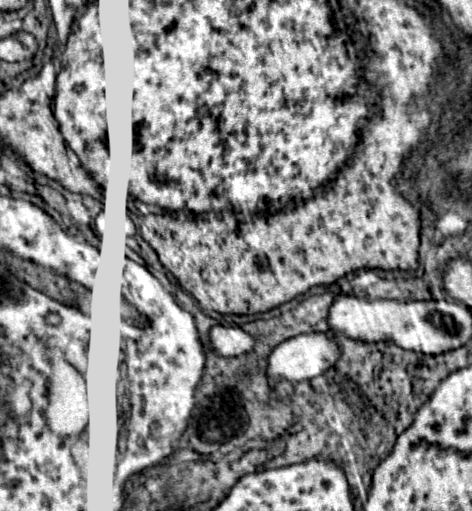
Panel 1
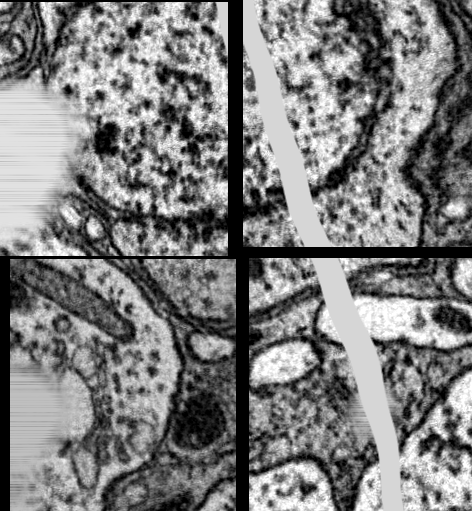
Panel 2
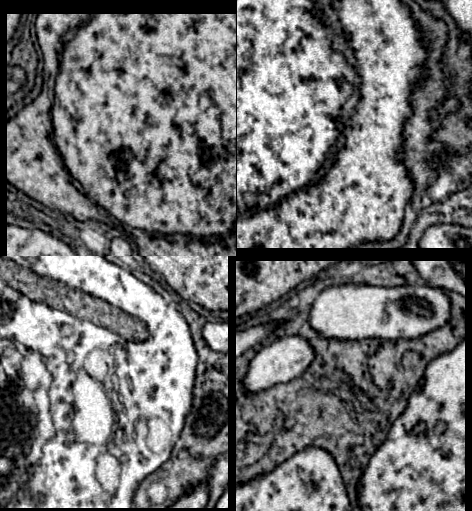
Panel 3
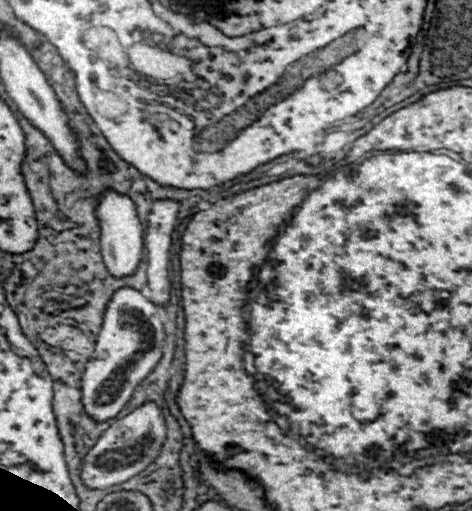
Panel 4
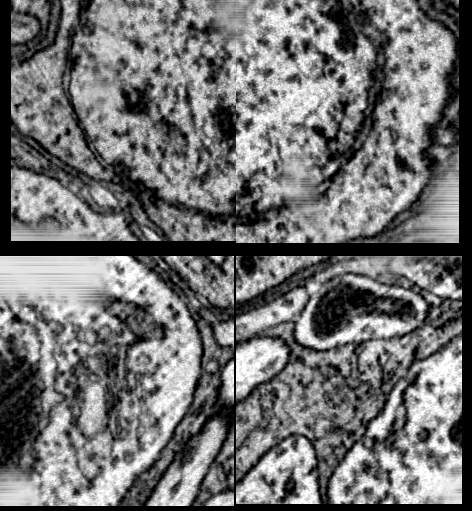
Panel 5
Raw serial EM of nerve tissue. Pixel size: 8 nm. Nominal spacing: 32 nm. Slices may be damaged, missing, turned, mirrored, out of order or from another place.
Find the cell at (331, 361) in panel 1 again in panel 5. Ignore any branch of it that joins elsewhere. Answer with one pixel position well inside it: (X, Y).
(257, 361)

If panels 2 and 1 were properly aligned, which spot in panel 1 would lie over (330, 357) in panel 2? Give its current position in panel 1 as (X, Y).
(345, 353)

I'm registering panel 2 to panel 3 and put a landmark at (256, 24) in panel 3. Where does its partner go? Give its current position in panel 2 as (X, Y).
(295, 23)

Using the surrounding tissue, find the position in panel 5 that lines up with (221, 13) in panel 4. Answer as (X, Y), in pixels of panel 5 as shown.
(19, 363)

